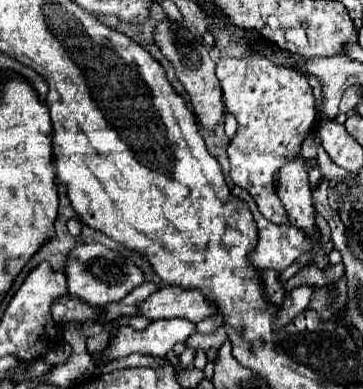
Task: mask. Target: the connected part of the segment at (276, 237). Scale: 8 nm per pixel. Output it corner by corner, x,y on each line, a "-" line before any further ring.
234,187
232,193
240,197
244,203
248,203
258,225
258,243
248,257
254,267
282,271
288,265
292,265
302,253
306,253
306,249
310,249
310,241
306,241
306,235
298,233
298,229
266,221
244,189

